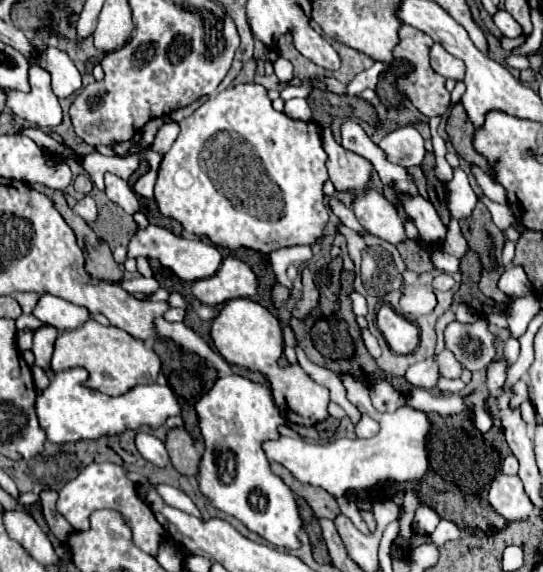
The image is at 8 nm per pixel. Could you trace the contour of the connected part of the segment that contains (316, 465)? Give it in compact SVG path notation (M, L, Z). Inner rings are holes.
M346 376L344 386L348 390L348 400L364 414L372 416L376 422L380 420L380 432L369 439L336 439L330 442L306 442L302 438L280 436L276 440L266 440L262 444L266 458L272 462L280 462L288 468L300 482L308 482L312 486L320 486L332 496L342 496L344 492L364 490L382 480L396 482L414 482L426 474L428 458L426 458L426 434L430 430L430 422L422 410L402 406L392 414L380 414L370 398L368 388L356 380L354 376ZM404 436L404 438L402 438ZM396 440L396 442L384 442Z

